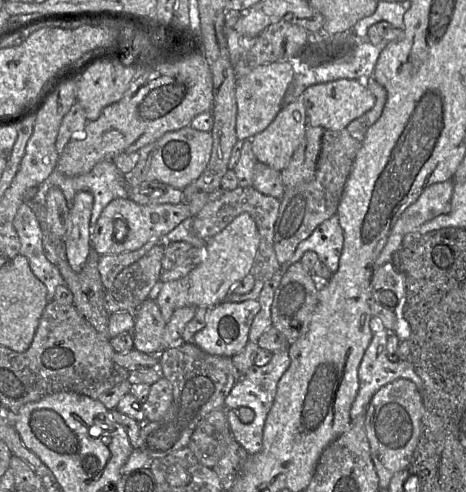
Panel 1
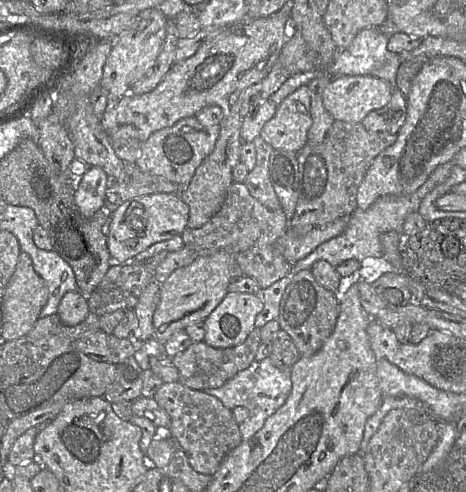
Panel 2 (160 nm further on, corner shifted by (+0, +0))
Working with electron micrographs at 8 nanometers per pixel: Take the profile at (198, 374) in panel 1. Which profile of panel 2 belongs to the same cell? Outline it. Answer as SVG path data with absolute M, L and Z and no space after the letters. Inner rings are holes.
M254 328L246 340L231 348L213 348L202 342L193 342L184 351L170 358L170 363L179 373L178 383L197 391L219 388L238 372L246 369L255 360L255 354L261 344L260 328Z

